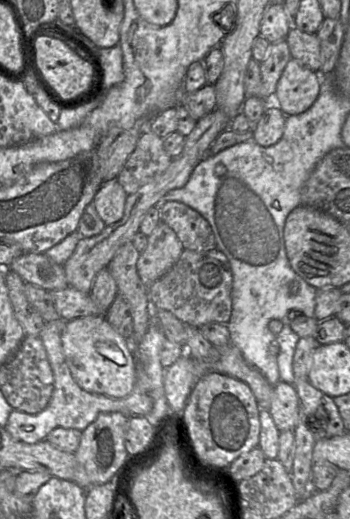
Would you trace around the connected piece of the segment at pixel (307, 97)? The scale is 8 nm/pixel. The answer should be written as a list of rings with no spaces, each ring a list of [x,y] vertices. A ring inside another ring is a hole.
[[[291,58],[282,72],[270,103],[275,103],[285,115],[297,115],[312,106],[320,90],[321,76]]]

